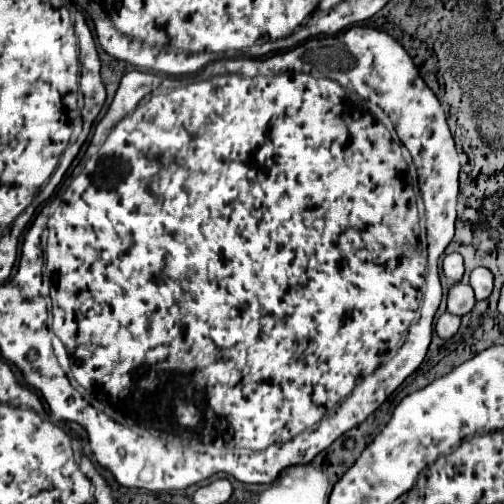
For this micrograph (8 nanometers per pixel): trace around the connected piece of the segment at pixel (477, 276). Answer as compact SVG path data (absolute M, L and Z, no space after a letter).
M475 268L471 272L471 288L477 300L487 300L493 292L493 274L487 268Z

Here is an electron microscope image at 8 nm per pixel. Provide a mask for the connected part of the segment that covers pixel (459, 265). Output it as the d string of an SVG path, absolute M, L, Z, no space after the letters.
M447 254L443 260L443 272L449 282L461 282L463 278L463 258L459 254Z

